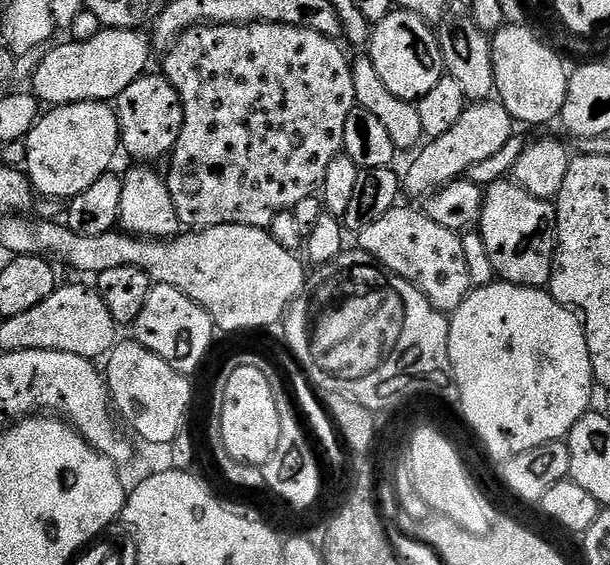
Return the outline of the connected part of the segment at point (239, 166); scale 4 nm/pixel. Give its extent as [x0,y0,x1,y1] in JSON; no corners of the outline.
[163,22,357,230]

